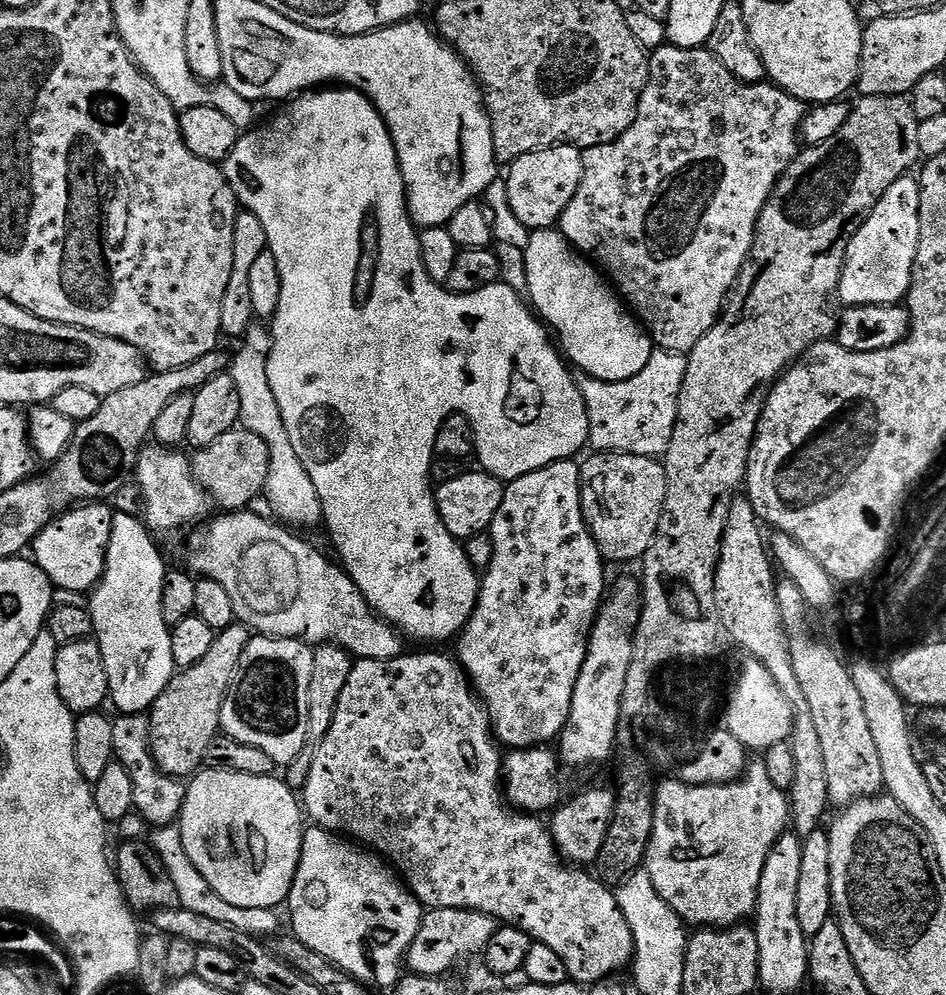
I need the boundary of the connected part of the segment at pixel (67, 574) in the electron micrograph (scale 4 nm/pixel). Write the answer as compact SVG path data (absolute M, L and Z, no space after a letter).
M84 502L73 506L49 522L32 541L30 552L33 552L34 562L59 591L88 594L104 577L114 515L113 509L108 507L104 502Z

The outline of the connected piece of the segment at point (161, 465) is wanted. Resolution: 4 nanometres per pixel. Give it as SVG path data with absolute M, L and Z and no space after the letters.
M145 447L136 461L134 480L140 483L140 496L144 499L143 519L153 533L176 532L187 524L199 525L213 515L214 501L196 481L191 459L187 455L184 457L175 447Z

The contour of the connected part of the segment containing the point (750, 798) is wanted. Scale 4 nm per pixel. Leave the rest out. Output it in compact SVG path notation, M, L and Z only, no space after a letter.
M756 758L749 763L743 777L732 784L711 784L710 786L694 786L682 782L679 778L660 780L656 786L656 805L654 806L654 830L648 843L648 852L644 855L643 871L650 874L650 882L654 882L654 890L675 912L685 925L702 928L731 928L734 924L745 923L755 913L758 902L758 890L762 882L762 870L766 866L766 858L770 850L778 842L778 838L790 828L790 796L785 789L774 786L770 782L770 774L766 774L763 759Z

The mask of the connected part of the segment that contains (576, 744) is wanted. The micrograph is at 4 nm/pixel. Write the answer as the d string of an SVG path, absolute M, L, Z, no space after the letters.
M636 579L618 581L616 589L613 592L611 589L610 595L603 601L592 634L588 637L586 662L574 686L568 725L558 737L558 752L565 765L596 764L606 759L612 747L618 744L616 732L621 731L622 690L626 690L626 674L630 674L632 638L639 620L638 605L641 600L642 584Z

